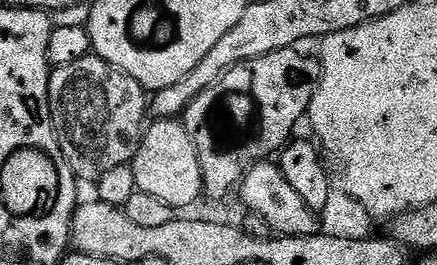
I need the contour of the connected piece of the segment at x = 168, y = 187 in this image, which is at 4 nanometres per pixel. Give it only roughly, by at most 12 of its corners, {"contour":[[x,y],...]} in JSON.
{"contour":[[179,120],[144,129],[135,189],[172,208],[203,194],[203,169]]}

